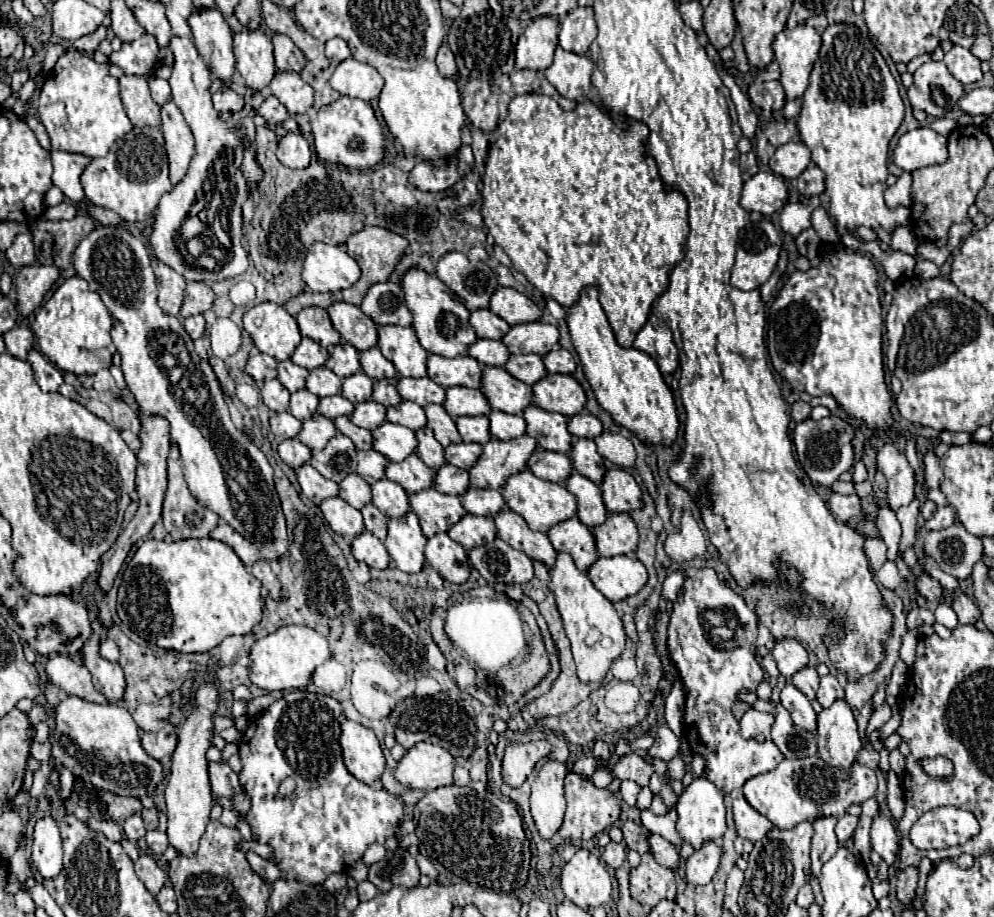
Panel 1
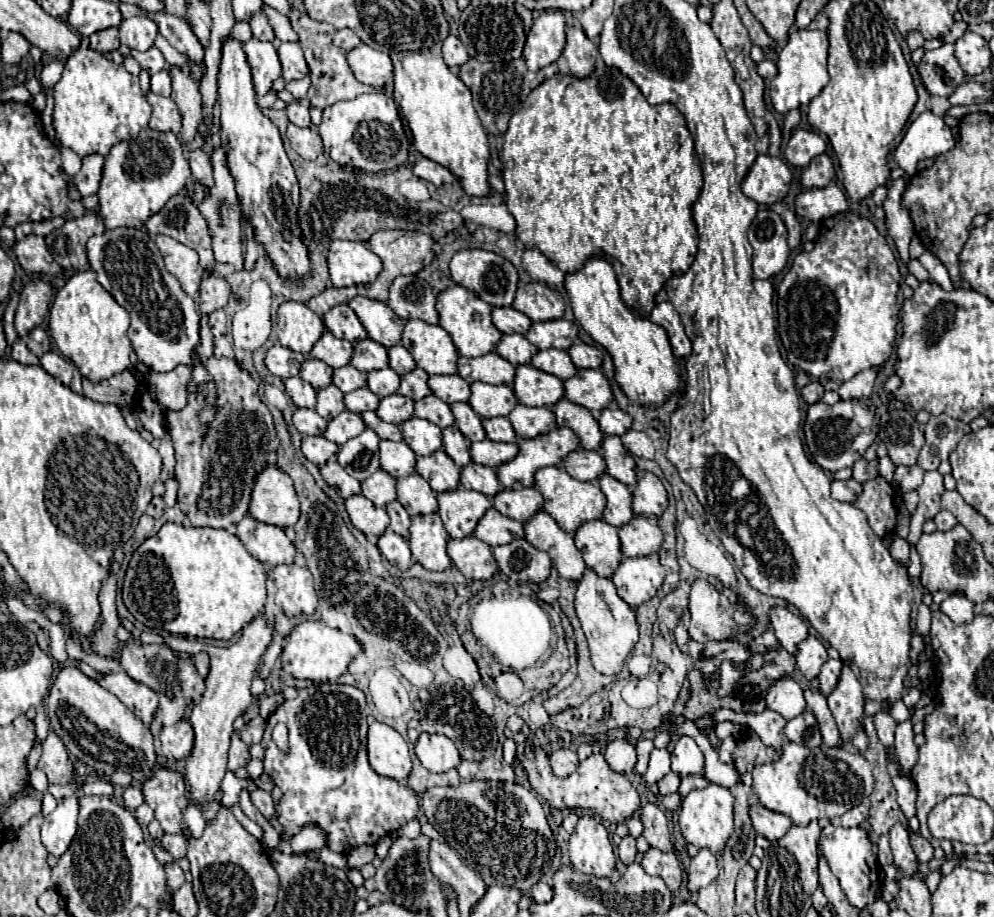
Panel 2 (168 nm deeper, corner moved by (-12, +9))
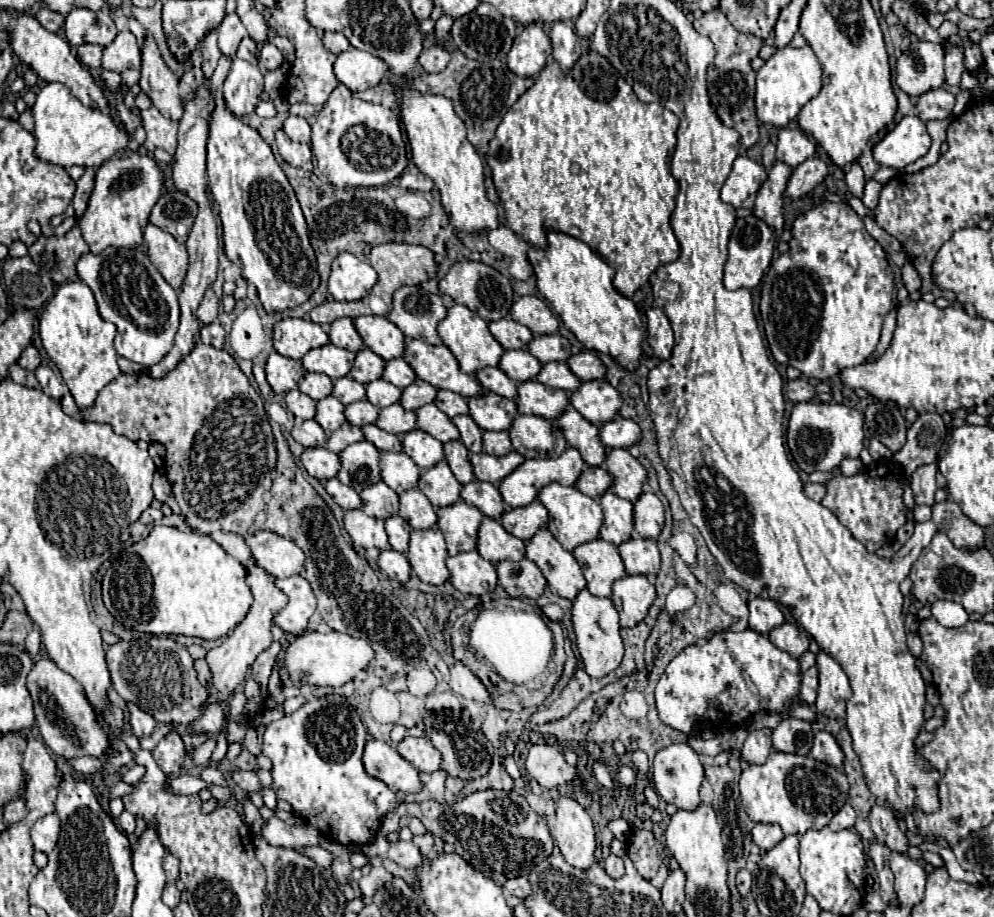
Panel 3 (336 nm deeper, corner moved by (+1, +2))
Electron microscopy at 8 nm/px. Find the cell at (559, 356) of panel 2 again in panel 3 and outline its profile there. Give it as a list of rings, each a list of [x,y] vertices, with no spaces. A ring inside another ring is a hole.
[[[554,362],[554,364],[544,364],[540,374],[536,376],[538,382],[550,386],[550,388],[560,388],[560,390],[568,390],[568,392],[574,392],[578,390],[578,386],[582,384],[574,374],[572,370],[568,368],[566,362]]]

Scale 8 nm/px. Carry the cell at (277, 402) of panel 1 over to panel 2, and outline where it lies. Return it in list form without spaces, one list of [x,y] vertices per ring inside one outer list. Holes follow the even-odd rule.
[[[301,377],[285,379],[285,391],[297,407],[309,407],[309,409],[315,407],[315,389],[307,385]]]

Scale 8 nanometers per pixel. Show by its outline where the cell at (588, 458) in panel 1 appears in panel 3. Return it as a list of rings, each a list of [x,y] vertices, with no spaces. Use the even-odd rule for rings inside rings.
[[[610,450],[604,462],[606,470],[612,474],[612,492],[628,502],[636,502],[642,494],[642,486],[648,480],[646,468],[628,450]]]

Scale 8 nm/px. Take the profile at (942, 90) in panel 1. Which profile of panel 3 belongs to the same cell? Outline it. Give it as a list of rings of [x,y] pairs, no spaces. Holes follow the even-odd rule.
[[[912,42],[896,62],[896,84],[910,98],[944,84],[944,50],[934,42]]]

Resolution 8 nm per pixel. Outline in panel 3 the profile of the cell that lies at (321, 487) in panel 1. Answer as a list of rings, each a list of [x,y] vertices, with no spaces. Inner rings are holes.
[[[332,478],[326,482],[326,490],[328,494],[334,498],[334,502],[344,508],[344,510],[354,510],[354,508],[362,508],[362,498],[358,496],[358,492],[346,484],[342,484],[338,478]]]

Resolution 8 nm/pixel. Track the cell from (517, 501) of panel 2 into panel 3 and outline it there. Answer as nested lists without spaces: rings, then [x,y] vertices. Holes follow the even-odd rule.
[[[532,502],[524,508],[510,508],[500,524],[520,540],[530,540],[540,528],[548,524],[548,510],[540,502]]]

